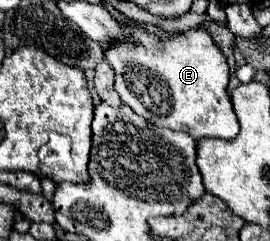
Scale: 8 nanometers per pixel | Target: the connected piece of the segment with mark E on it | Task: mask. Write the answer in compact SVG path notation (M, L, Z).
M121 22L141 46L137 50L129 50L129 46L107 46L105 48L105 62L113 66L115 70L115 90L119 98L139 116L143 116L147 122L171 130L181 130L187 132L189 136L197 138L223 138L231 140L239 132L237 116L233 112L229 94L227 94L227 84L229 84L229 64L227 56L219 50L215 40L205 28L189 28L185 32L177 32L169 38L159 38L151 34L145 26L131 26Z

